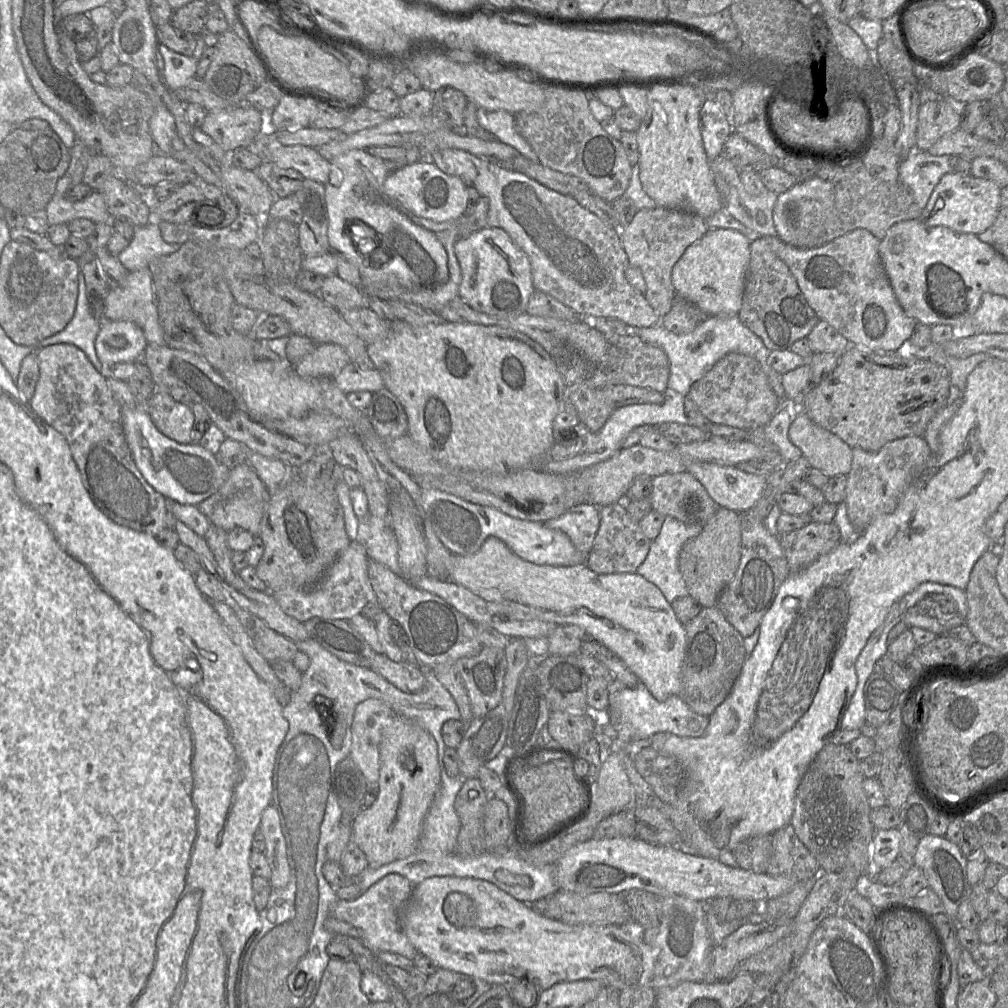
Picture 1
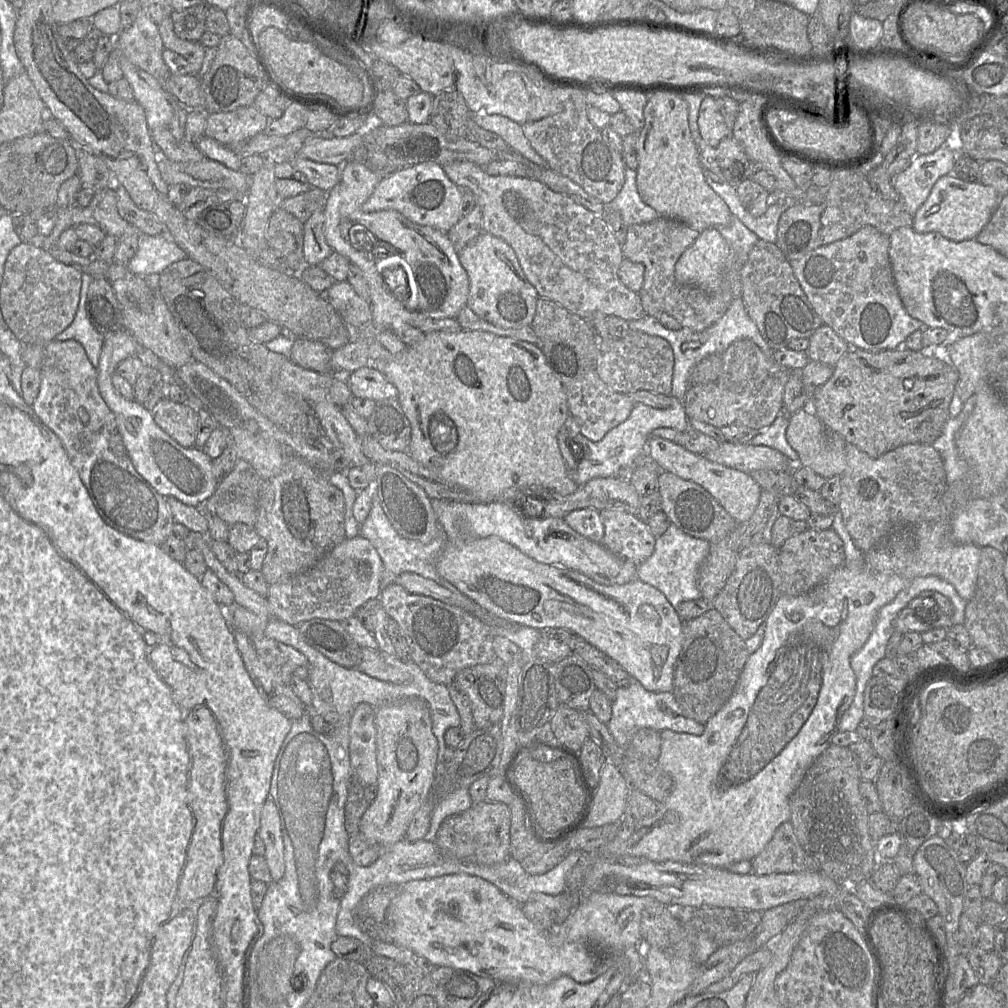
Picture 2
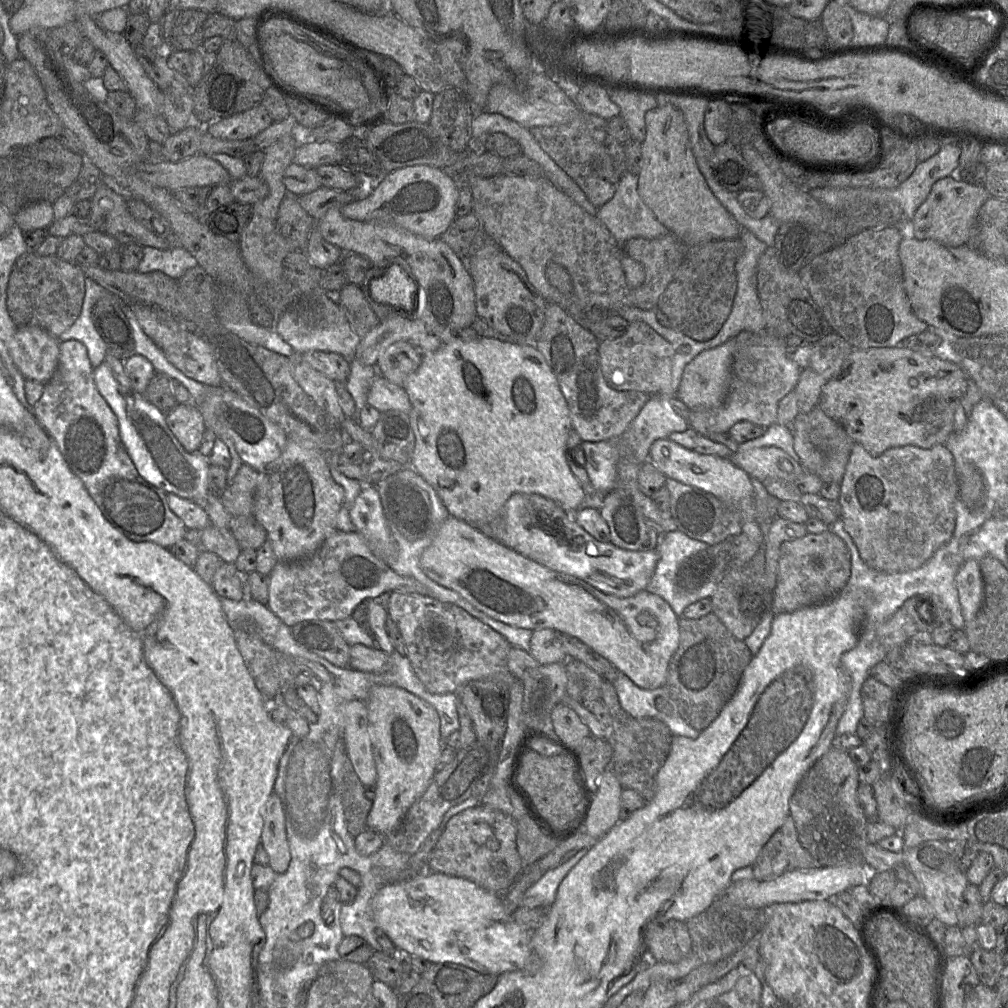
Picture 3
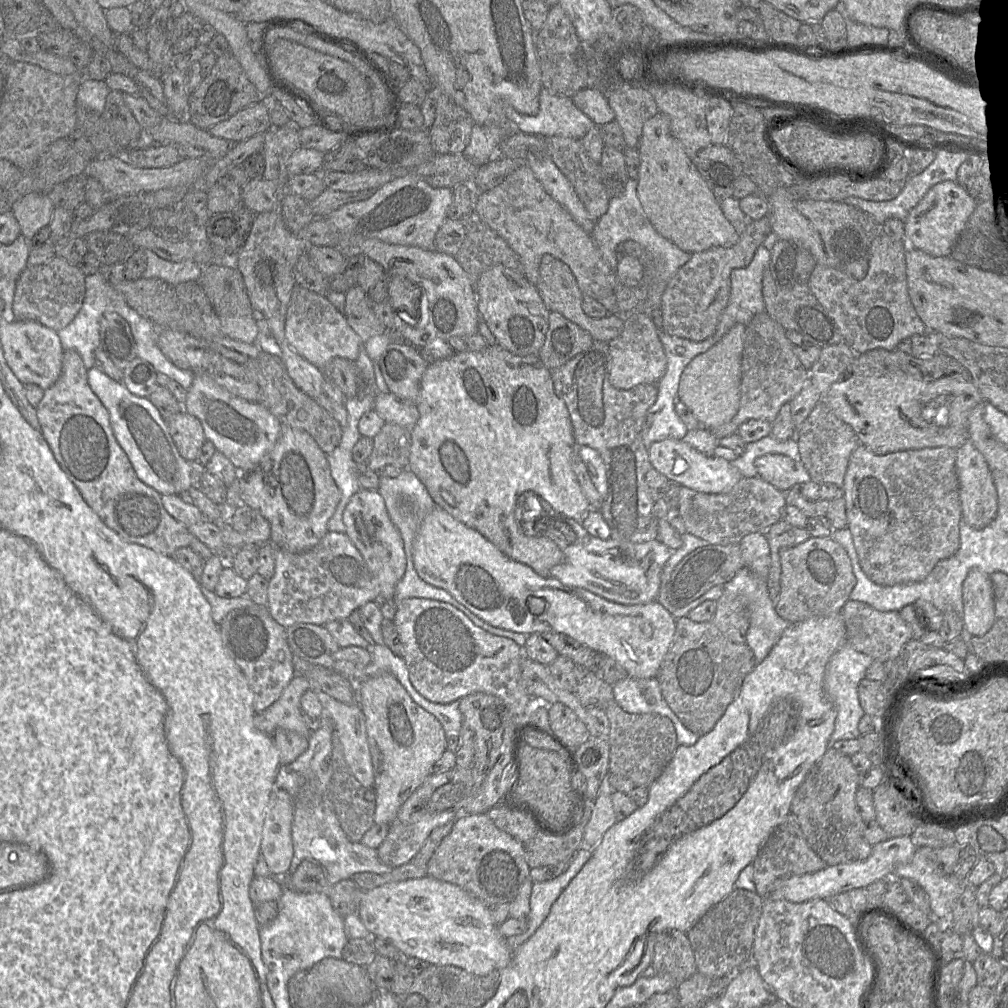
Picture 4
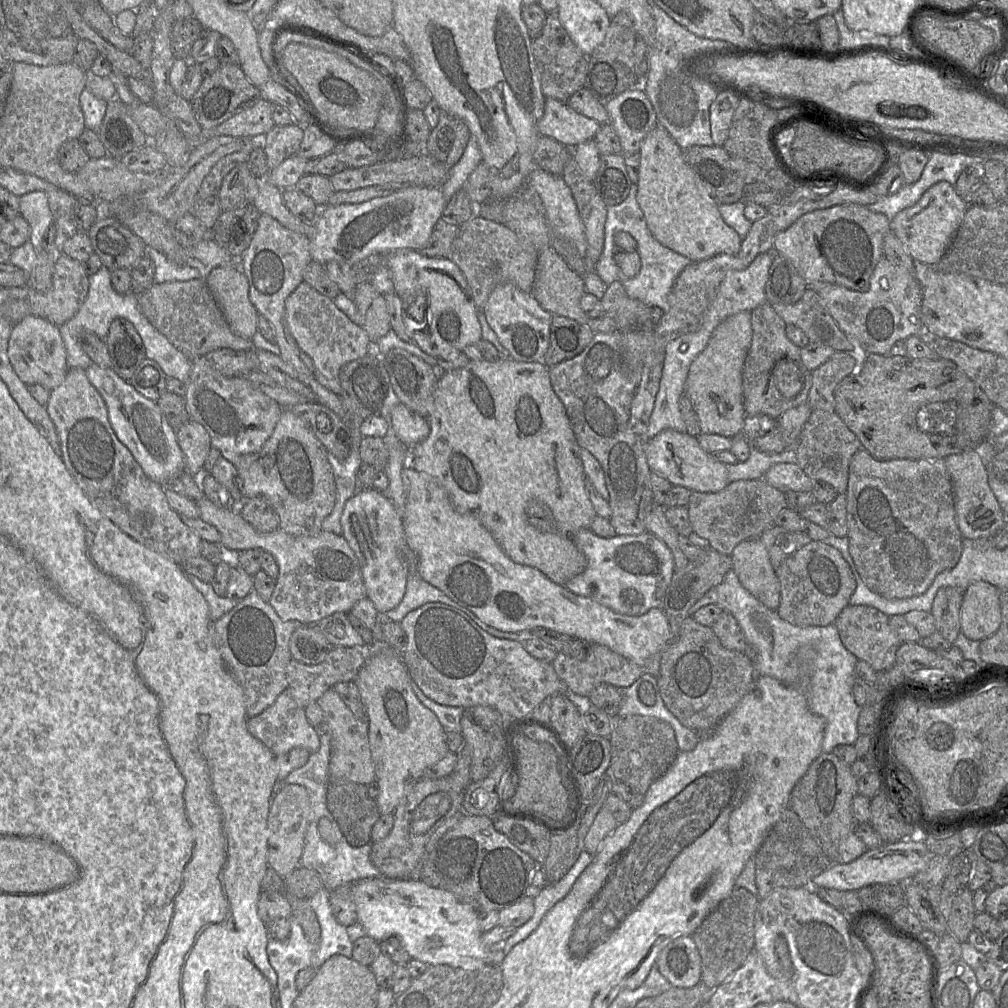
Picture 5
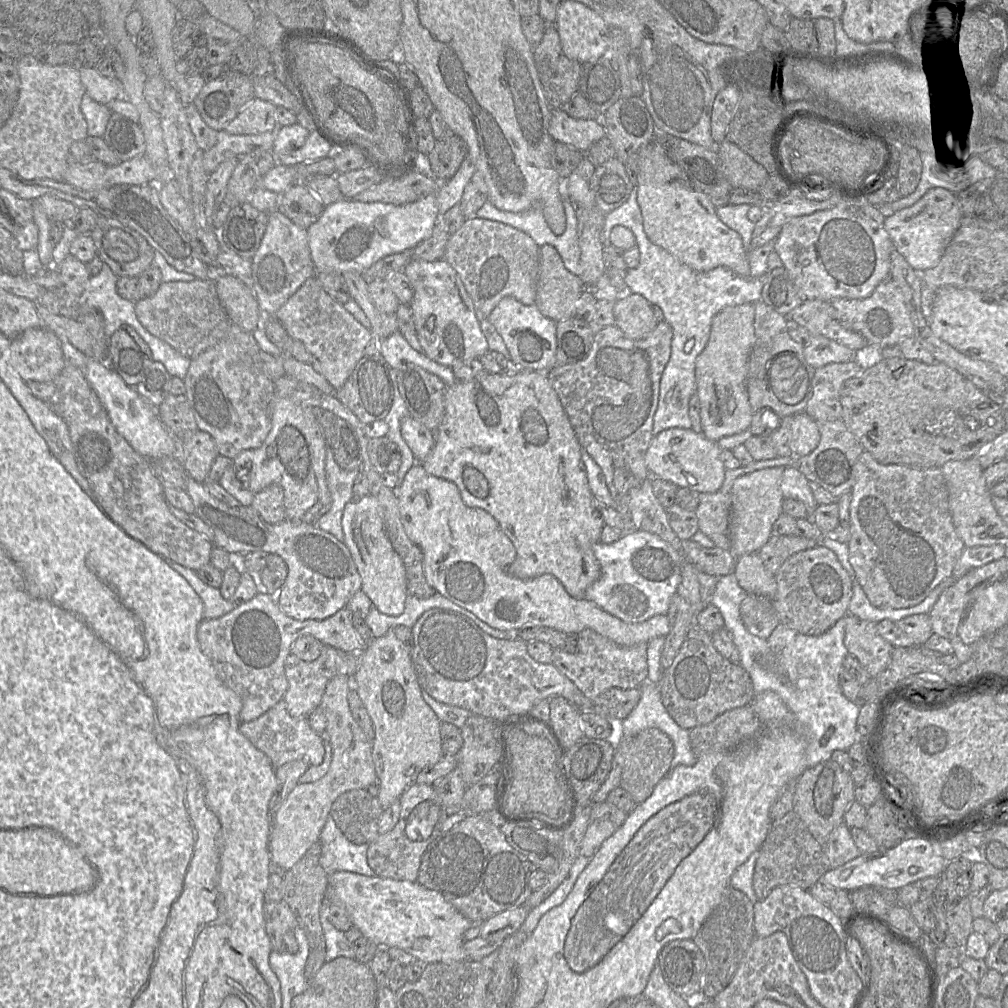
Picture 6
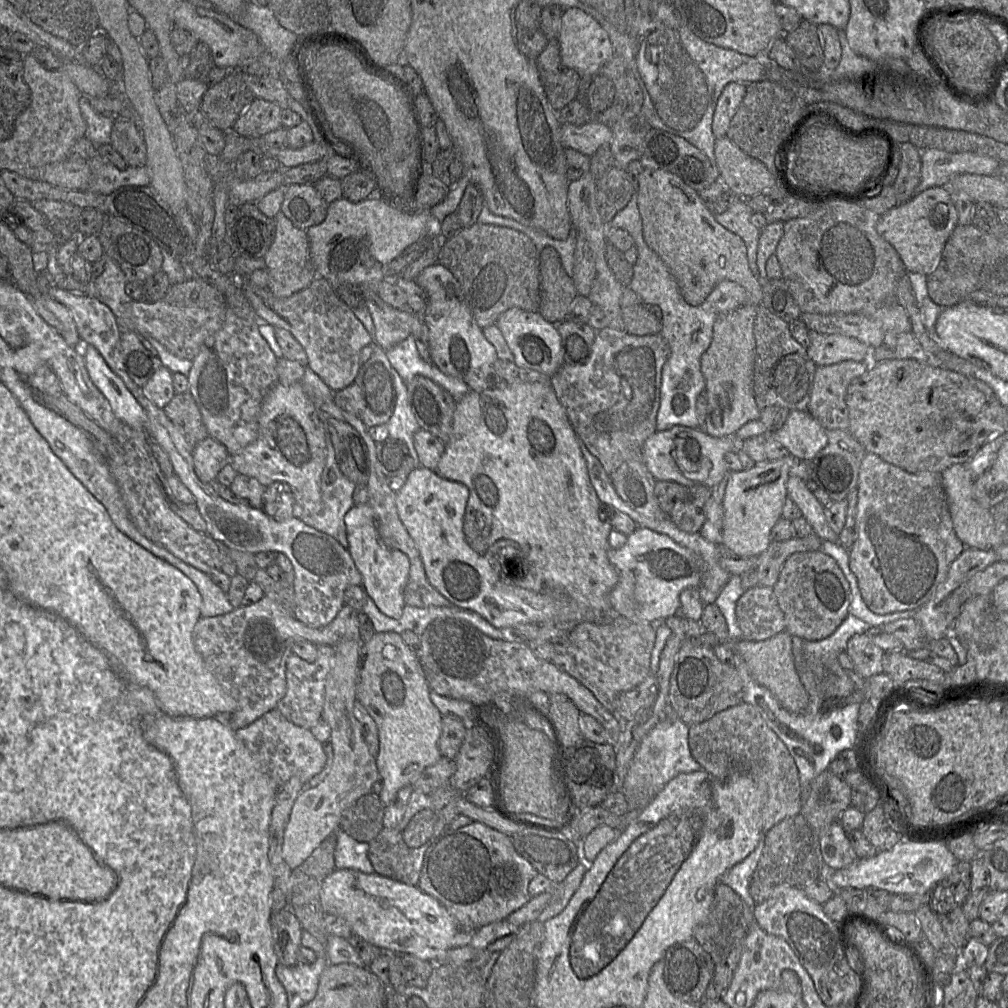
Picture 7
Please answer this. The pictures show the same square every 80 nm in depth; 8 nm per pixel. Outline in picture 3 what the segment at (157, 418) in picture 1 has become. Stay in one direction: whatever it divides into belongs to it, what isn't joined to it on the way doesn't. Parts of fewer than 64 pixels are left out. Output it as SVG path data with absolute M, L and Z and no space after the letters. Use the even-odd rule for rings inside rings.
M177 404L165 413L165 421L169 430L185 451L189 453L198 451L206 427L195 404Z

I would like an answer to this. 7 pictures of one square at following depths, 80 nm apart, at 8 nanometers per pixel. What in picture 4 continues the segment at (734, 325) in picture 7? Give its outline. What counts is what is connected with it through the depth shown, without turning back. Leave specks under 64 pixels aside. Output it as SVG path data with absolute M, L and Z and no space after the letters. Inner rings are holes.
M735 325L710 349L695 356L681 375L677 397L709 431L730 422L739 410L745 333L746 325Z

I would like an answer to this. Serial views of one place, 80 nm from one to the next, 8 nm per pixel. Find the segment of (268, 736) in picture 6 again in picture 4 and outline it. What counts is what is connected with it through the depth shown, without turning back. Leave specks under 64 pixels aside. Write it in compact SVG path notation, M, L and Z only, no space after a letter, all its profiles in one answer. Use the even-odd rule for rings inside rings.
M295 674L279 699L263 712L255 714L255 728L271 736L278 730L286 730L308 739L312 731L304 721L300 704L303 693L308 689L310 683L305 674Z

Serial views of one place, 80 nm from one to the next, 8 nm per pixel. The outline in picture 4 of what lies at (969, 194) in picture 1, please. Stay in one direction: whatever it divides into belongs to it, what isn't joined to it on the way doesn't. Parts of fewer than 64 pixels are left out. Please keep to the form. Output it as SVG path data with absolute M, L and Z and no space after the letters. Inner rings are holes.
M943 181L934 185L904 220L908 245L934 257L950 256L977 204L957 181Z

